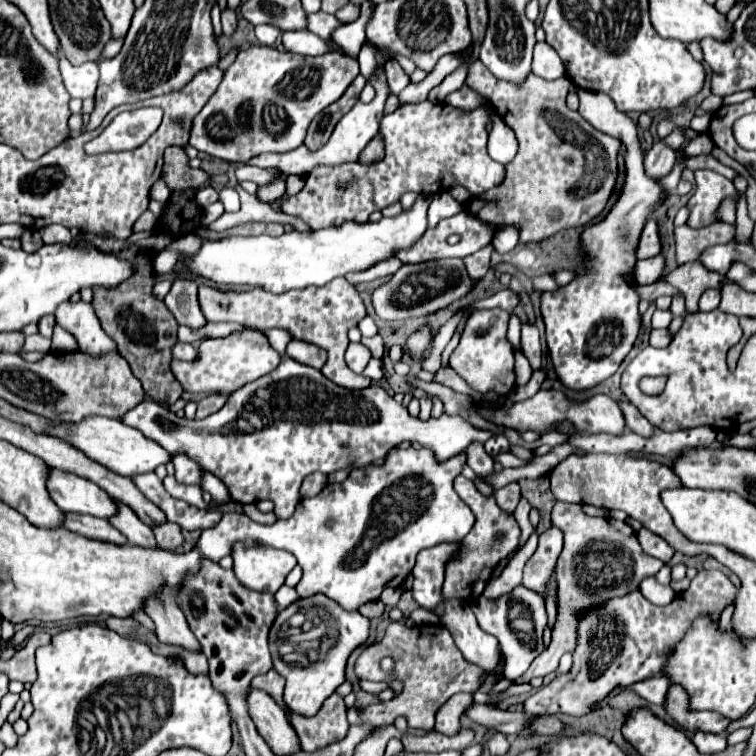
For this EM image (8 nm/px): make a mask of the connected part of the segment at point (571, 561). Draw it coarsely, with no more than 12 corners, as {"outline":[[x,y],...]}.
{"outline":[[557,503],[565,533],[551,645],[517,679],[553,673],[577,621],[665,563],[625,521]]}

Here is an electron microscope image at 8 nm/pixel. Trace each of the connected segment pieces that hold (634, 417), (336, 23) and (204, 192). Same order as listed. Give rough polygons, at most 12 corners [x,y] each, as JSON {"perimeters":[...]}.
{"perimeters":[[[621,403],[625,423],[641,437],[653,437],[653,425],[631,403]],[[323,11],[309,15],[309,29],[331,41],[343,23]],[[209,185],[197,193],[197,203],[207,207],[219,199],[219,193]]]}

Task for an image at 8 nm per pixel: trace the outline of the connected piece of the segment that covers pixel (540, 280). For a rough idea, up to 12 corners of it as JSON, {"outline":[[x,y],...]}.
{"outline":[[535,277],[535,287],[541,291],[557,291],[557,281],[549,277]]}

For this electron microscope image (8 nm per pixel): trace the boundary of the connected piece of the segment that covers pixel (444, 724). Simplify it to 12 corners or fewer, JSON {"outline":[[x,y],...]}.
{"outline":[[457,693],[437,711],[435,729],[457,735],[473,695]]}

